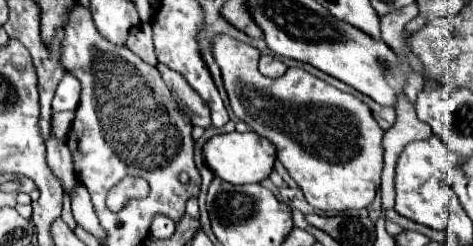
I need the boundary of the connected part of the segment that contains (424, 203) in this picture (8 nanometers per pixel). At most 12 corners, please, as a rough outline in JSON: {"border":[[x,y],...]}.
{"border":[[432,134],[396,164],[400,216],[448,230],[456,156]]}

